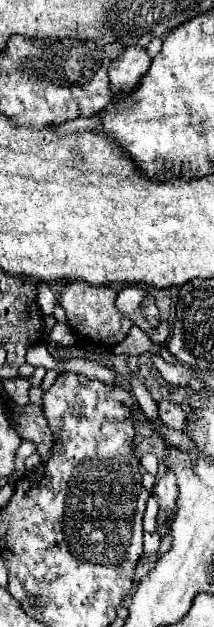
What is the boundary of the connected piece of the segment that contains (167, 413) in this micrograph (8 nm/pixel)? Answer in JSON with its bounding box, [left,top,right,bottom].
[158,400,188,432]

